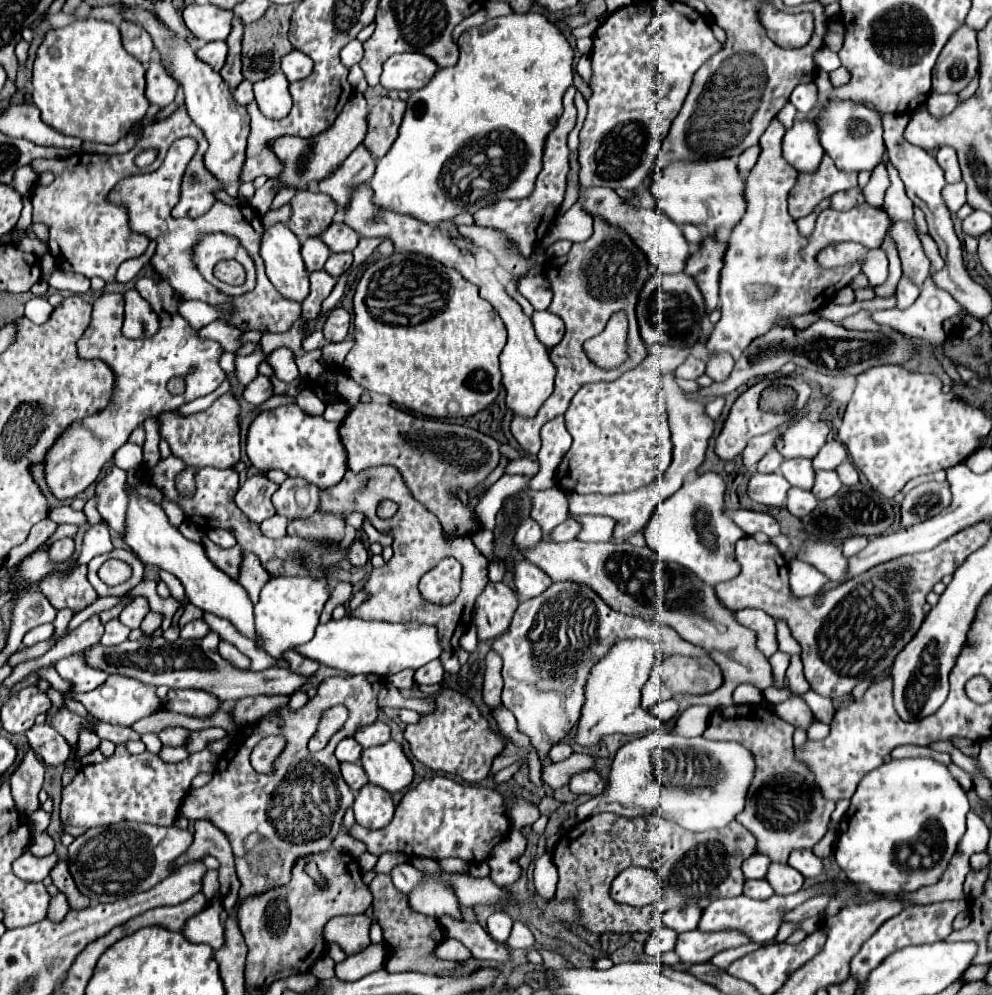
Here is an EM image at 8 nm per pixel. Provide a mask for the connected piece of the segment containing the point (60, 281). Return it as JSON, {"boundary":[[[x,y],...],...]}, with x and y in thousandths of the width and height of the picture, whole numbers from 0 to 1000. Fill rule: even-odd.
{"boundary":[[[56,271],[50,279],[50,287],[58,291],[71,291],[75,295],[85,295],[91,291],[91,281],[87,277],[79,277],[75,273]]]}

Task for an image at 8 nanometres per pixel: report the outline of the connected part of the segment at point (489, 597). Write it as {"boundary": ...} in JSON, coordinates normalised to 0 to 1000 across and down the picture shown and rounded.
{"boundary":[[[492,585],[488,597],[482,599],[476,617],[476,627],[480,629],[482,643],[496,643],[508,637],[520,611],[522,601],[514,589],[508,585]]]}

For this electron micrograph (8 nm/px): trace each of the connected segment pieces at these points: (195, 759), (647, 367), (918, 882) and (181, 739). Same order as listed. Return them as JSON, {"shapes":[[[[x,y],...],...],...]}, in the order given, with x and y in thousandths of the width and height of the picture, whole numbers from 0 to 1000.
{"shapes":[[[[121,748],[111,764],[83,770],[77,782],[63,794],[60,824],[69,830],[85,832],[109,830],[123,824],[173,830],[181,816],[181,808],[192,794],[194,782],[202,776],[216,776],[218,764],[220,760],[216,760],[212,754],[202,754],[179,768],[169,768],[149,754],[135,760]]],[[[667,350],[655,352],[655,358],[639,372],[625,378],[621,384],[601,384],[591,386],[583,396],[579,396],[573,412],[569,414],[571,430],[577,434],[577,448],[567,460],[560,474],[560,486],[573,494],[603,494],[603,496],[623,496],[637,494],[655,484],[659,484],[677,462],[677,444],[673,430],[673,412],[667,390],[667,376],[663,370],[663,360]]],[[[940,762],[897,764],[869,782],[865,794],[857,804],[857,812],[847,826],[847,840],[843,846],[841,862],[857,886],[867,888],[887,898],[913,898],[929,890],[938,890],[950,880],[966,844],[974,836],[976,802],[966,784],[958,778],[956,770]]],[[[177,730],[177,732],[165,732],[159,738],[159,742],[163,744],[165,750],[185,750],[190,746],[190,742],[192,742],[192,734],[181,732],[181,730]]]]}

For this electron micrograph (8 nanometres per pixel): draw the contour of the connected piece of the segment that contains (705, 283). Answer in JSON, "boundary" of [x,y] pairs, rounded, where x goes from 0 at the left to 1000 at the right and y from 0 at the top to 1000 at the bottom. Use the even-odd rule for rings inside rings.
{"boundary":[[[712,239],[692,265],[692,275],[702,277],[704,289],[708,289],[714,314],[718,314],[724,306],[724,277],[728,269],[728,253],[730,247],[726,243]]]}

